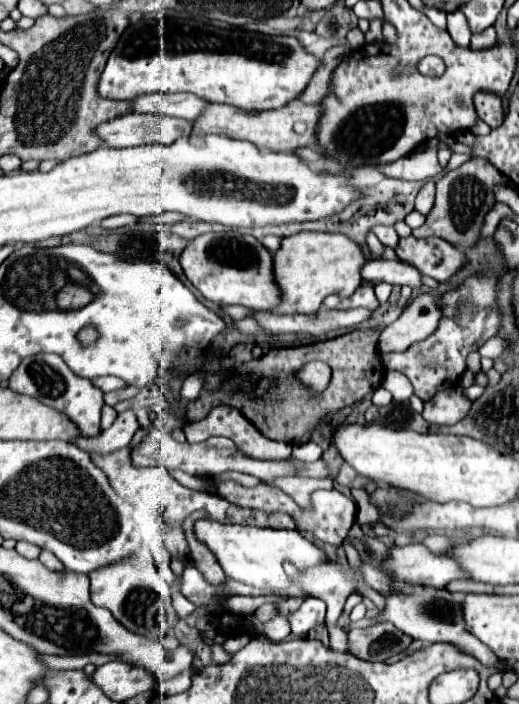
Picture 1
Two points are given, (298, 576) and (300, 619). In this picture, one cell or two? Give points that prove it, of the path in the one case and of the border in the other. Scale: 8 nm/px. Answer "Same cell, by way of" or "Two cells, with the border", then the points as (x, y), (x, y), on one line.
Two cells, with the border (309, 596), (317, 597), (318, 599), (324, 601), (324, 603), (326, 603), (327, 605), (325, 624), (323, 626)

